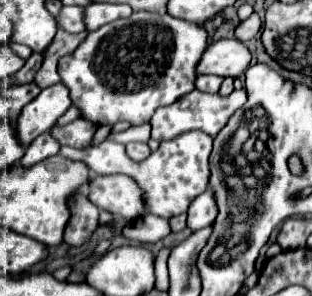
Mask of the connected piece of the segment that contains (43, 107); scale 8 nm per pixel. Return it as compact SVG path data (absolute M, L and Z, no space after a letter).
M62 83L42 89L42 93L22 109L16 121L16 137L22 147L28 147L38 135L50 131L56 119L64 115L70 105L70 95L66 87L62 87Z

